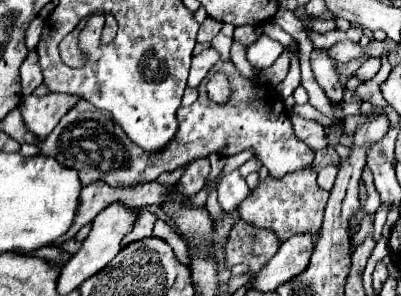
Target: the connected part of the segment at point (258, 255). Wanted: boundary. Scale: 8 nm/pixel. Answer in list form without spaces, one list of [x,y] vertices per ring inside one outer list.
[[[238,222],[226,244],[226,262],[246,264],[252,274],[256,274],[280,248],[280,238],[268,228],[256,228],[248,222]]]

